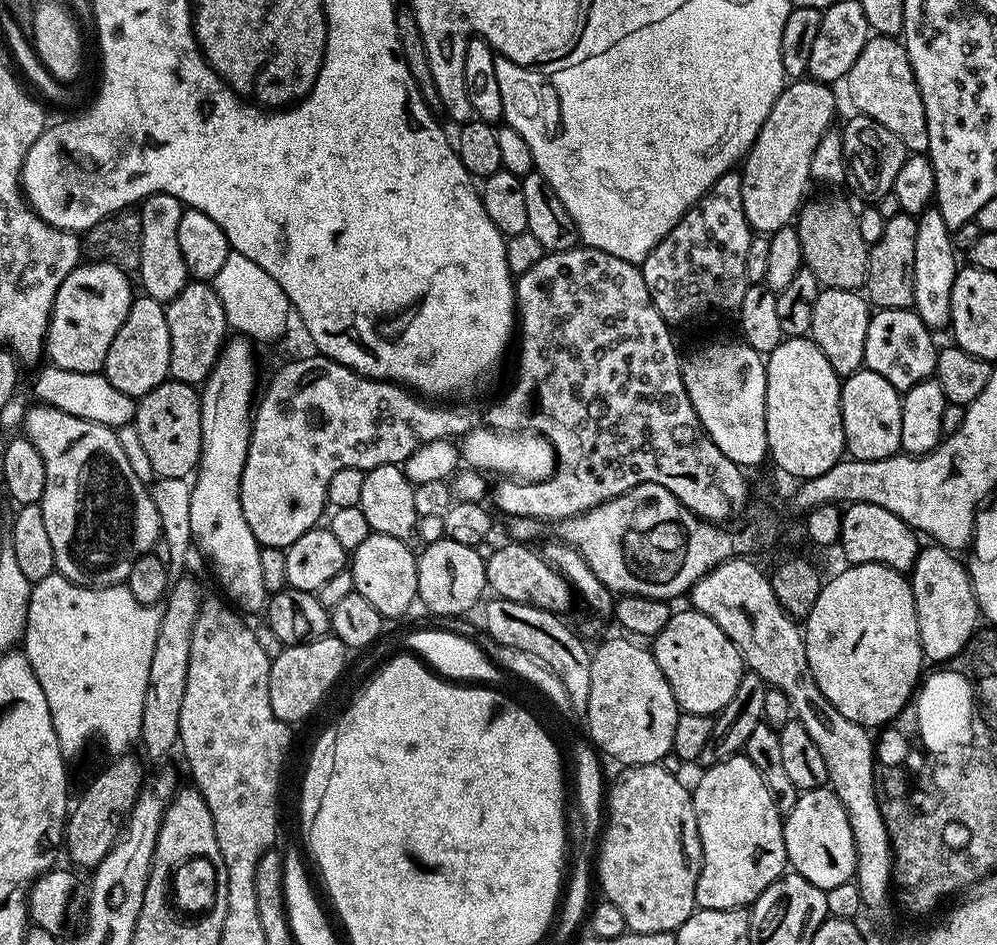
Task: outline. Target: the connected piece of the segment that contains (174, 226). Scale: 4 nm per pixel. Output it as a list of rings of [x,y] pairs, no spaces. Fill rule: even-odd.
[[[165,192],[145,196],[138,208],[142,222],[138,277],[140,276],[140,284],[144,287],[141,288],[143,295],[161,302],[173,300],[190,283],[182,250],[178,250],[178,222],[182,222],[185,210],[185,205],[178,198]]]

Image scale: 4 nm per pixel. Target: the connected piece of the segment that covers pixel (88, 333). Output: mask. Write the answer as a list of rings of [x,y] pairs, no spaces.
[[[81,262],[66,274],[66,282],[58,286],[58,294],[54,298],[48,323],[46,356],[62,370],[101,371],[106,354],[110,354],[110,342],[114,342],[114,334],[122,330],[134,299],[129,273],[123,268],[117,264],[88,263],[92,264]]]

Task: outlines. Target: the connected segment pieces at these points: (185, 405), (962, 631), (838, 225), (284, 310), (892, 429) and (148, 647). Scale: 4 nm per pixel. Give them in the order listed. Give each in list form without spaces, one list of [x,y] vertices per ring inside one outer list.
[[[169,378],[139,397],[134,425],[160,480],[180,480],[195,473],[202,450],[202,414],[200,394],[193,385]]]
[[[939,546],[921,547],[910,569],[910,583],[914,594],[914,606],[918,614],[918,634],[924,647],[924,659],[945,662],[963,653],[966,642],[978,630],[981,623],[980,607],[972,589],[972,578],[959,555]]]
[[[830,198],[818,202],[809,201],[799,212],[796,222],[805,267],[808,267],[823,287],[857,291],[867,283],[869,268],[869,241],[866,242],[862,228],[854,217],[849,204],[842,198]]]
[[[229,251],[222,270],[214,277],[214,287],[222,310],[226,310],[229,329],[236,331],[237,328],[241,337],[252,342],[276,340],[287,330],[290,305],[282,286],[278,286],[258,262],[250,262],[246,254]]]
[[[861,368],[853,376],[843,377],[840,386],[840,409],[844,427],[844,446],[853,460],[881,460],[900,452],[902,442],[902,396],[882,374]]]
[[[52,573],[44,579],[35,581],[30,594],[30,606],[26,618],[26,630],[22,641],[22,651],[34,670],[34,678],[38,678],[38,686],[42,686],[42,694],[46,694],[46,706],[50,706],[50,718],[54,722],[54,734],[58,734],[58,742],[62,754],[66,758],[76,756],[91,740],[101,740],[108,754],[124,754],[131,744],[135,745],[142,730],[142,706],[146,702],[146,686],[150,678],[150,658],[154,658],[154,642],[158,642],[158,626],[162,622],[162,611],[151,604],[138,602],[134,594],[124,584],[111,584],[109,588],[87,588],[81,584],[70,582],[60,573]]]

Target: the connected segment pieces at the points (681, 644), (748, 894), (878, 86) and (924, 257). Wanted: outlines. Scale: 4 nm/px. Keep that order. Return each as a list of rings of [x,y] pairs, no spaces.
[[[687,611],[671,613],[665,628],[651,641],[650,651],[662,674],[666,674],[666,682],[670,682],[681,712],[715,717],[734,698],[734,690],[738,690],[738,682],[746,671],[744,659],[734,642],[706,614]]]
[[[737,754],[726,758],[717,764],[707,765],[703,769],[704,773],[700,776],[696,788],[691,789],[692,805],[694,806],[694,814],[698,822],[698,838],[702,842],[702,868],[698,874],[698,882],[696,883],[696,902],[699,907],[709,908],[710,910],[730,910],[731,908],[747,909],[762,894],[762,890],[766,890],[766,886],[770,886],[773,882],[784,875],[789,867],[788,855],[786,854],[786,842],[784,841],[784,821],[782,813],[778,810],[776,799],[772,796],[772,791],[766,786],[764,775],[758,770],[758,766],[754,766],[754,762],[750,762],[750,758],[743,754]]]
[[[877,34],[868,39],[866,46],[862,46],[862,54],[858,54],[858,62],[854,62],[848,71],[847,84],[848,96],[859,115],[874,118],[874,122],[882,122],[890,134],[898,134],[909,153],[927,153],[926,106],[922,102],[910,58],[899,39]]]
[[[930,207],[916,217],[918,238],[914,238],[914,302],[912,308],[922,322],[933,330],[947,329],[952,319],[950,294],[954,290],[954,278],[958,271],[958,249],[952,242],[952,232],[946,226],[942,214]]]

